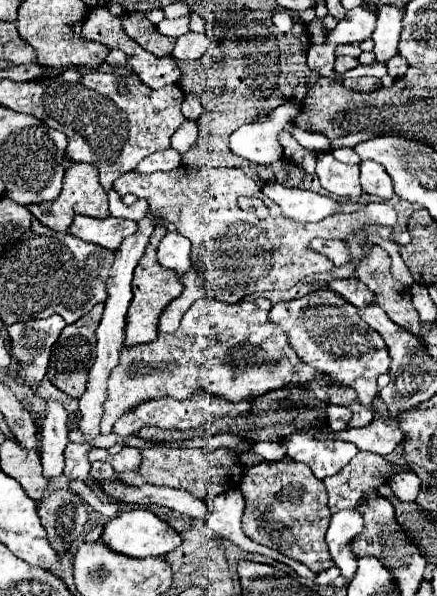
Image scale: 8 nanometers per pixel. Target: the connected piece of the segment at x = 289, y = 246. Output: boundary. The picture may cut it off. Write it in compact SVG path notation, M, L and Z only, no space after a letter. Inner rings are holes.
M180 167L180 171L156 171L156 173L138 173L128 171L114 181L118 195L134 193L150 203L160 219L176 225L178 233L192 241L192 269L180 275L184 291L166 311L160 315L160 333L172 333L180 327L182 315L190 305L202 297L214 297L228 303L240 301L246 295L288 289L306 275L326 273L334 269L334 263L316 253L310 247L312 239L350 239L358 231L364 231L368 225L376 227L394 227L396 211L388 203L368 203L364 211L338 213L322 223L294 223L292 219L282 219L278 205L270 201L242 169L190 169ZM238 197L258 197L268 207L266 219L258 219L254 213L246 213L238 207Z

